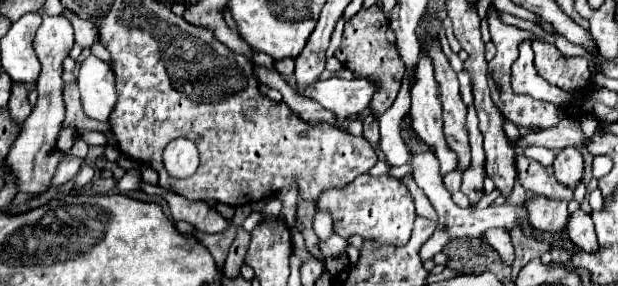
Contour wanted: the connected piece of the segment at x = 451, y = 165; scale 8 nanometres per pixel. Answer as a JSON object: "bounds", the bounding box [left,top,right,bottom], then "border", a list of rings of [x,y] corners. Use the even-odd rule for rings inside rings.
{"bounds":[411,50,459,174],"border":[[[421,50],[421,62],[417,64],[417,80],[411,88],[411,118],[415,132],[433,146],[433,154],[441,162],[441,172],[449,174],[459,170],[459,156],[447,146],[443,136],[443,120],[441,120],[441,102],[437,96],[437,82],[433,78],[433,64],[425,58]]]}

